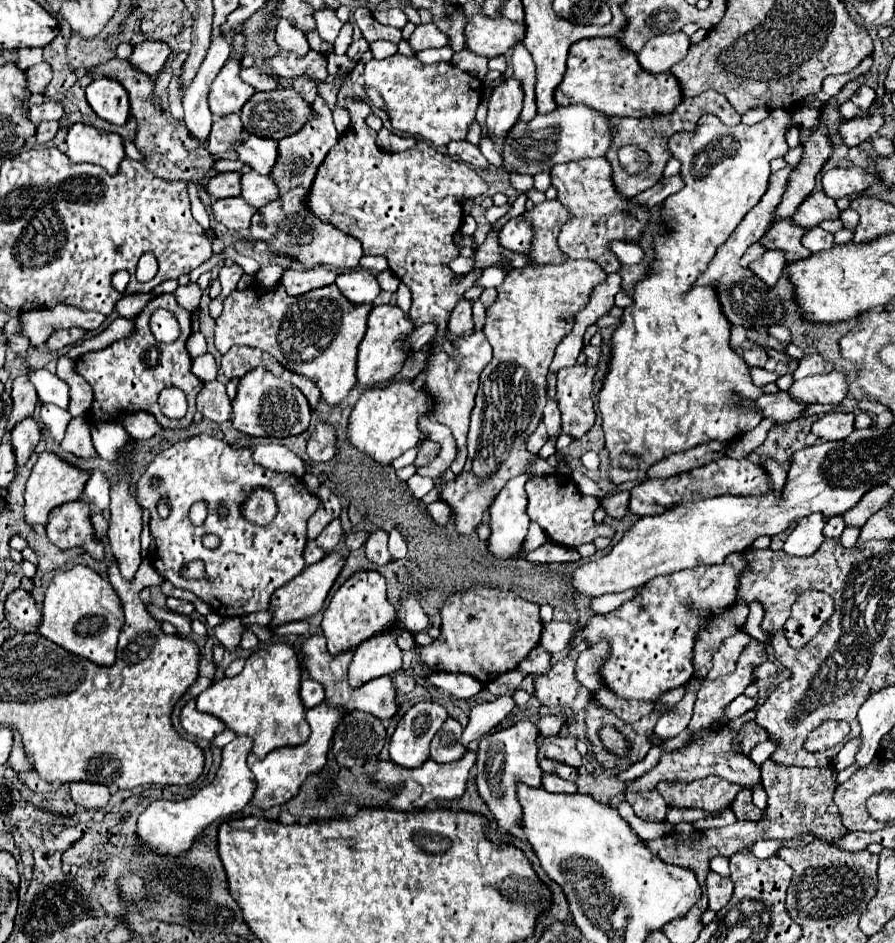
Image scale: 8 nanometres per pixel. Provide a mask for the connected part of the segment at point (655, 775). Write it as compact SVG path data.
M751 639L751 643L739 655L737 667L731 675L719 677L715 681L703 679L703 683L697 691L693 717L687 725L687 729L691 733L689 745L675 749L671 753L663 753L659 763L649 773L645 773L643 777L639 777L637 781L631 781L627 785L627 791L651 791L651 789L655 789L655 785L659 781L695 781L695 779L703 779L709 775L717 775L721 779L727 779L727 781L737 783L747 789L751 789L755 783L761 783L761 773L751 763L751 759L733 749L733 731L731 731L729 723L725 721L725 709L735 697L739 697L755 681L753 669L765 661L767 661L765 645L759 643L757 639Z

